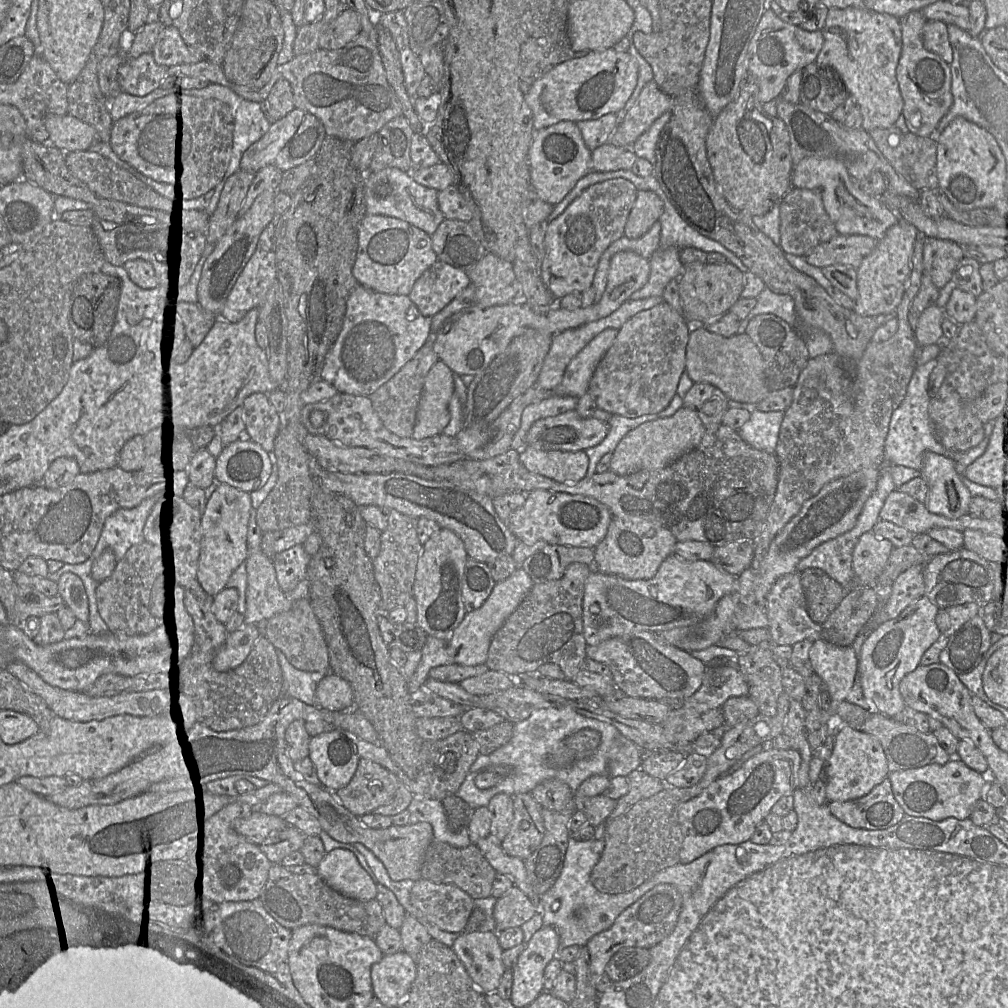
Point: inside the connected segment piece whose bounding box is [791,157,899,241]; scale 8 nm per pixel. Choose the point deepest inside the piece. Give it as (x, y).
(853, 212)

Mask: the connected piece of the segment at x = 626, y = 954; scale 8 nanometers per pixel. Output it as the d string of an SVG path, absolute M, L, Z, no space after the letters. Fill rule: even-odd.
M643 947L620 949L606 965L605 973L614 982L627 980L640 973L650 962L650 951Z

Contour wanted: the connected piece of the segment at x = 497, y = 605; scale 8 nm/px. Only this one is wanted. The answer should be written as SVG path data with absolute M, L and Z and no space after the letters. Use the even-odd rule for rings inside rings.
M520 567L507 579L496 582L489 597L481 607L467 612L461 623L453 630L448 640L448 648L455 663L466 666L486 663L493 636L518 608L533 585L530 576Z

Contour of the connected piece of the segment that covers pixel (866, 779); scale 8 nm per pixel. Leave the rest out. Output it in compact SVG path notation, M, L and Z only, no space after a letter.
M842 725L837 729L832 755L824 762L819 779L825 784L828 801L848 801L867 795L889 773L887 758L880 742L861 730Z

